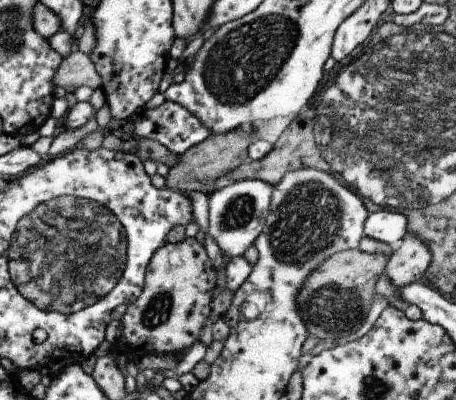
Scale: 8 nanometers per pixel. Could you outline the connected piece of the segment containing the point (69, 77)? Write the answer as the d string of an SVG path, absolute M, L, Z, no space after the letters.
M76 49L63 57L62 64L56 71L55 85L67 91L78 87L101 88L101 76L96 72L95 63L85 53Z

